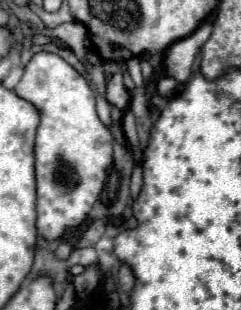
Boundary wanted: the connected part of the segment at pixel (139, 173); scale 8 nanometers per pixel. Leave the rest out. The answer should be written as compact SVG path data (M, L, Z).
M134 161L134 169L131 175L130 191L133 199L136 199L140 194L143 185L143 171L140 163L136 165Z

